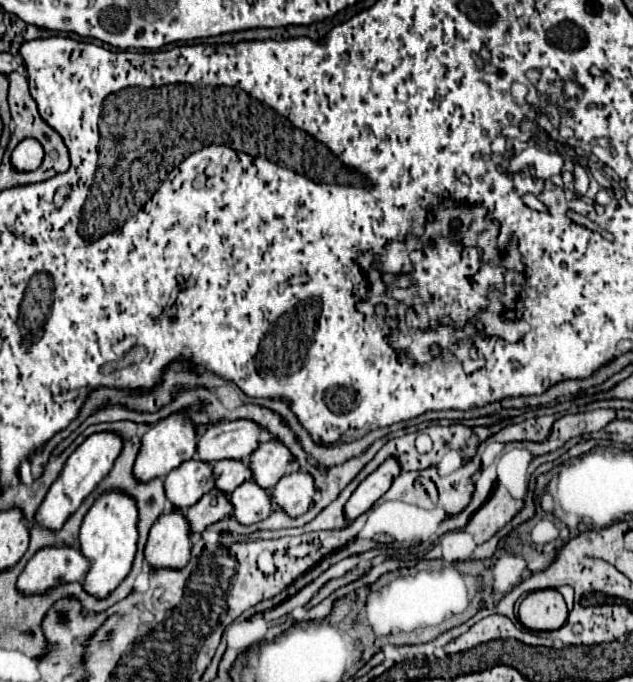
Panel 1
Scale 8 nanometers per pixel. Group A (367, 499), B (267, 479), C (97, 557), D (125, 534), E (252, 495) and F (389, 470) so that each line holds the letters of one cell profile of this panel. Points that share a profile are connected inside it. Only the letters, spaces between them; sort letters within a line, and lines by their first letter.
A F
B
C D
E

